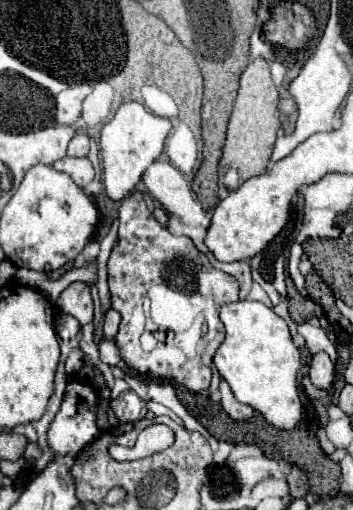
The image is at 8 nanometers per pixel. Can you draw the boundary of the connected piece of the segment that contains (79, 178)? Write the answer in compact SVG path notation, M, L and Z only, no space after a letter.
M65 156L61 160L57 160L53 164L55 170L59 172L65 172L73 178L73 182L79 186L79 188L85 188L91 180L93 180L93 166L87 158L71 158L71 156Z

